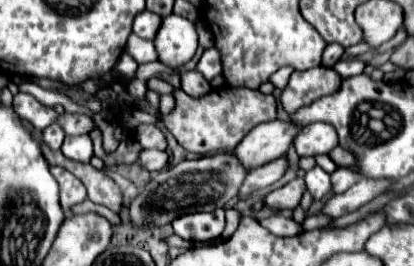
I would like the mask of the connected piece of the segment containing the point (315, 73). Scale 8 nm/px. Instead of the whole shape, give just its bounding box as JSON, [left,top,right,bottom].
[280,66,342,114]

